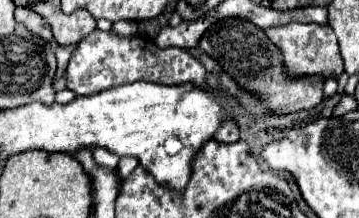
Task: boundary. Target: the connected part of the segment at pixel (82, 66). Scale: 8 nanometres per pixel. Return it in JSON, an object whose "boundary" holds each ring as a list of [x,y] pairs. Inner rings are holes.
{"boundary":[[[95,29],[91,35],[79,41],[77,49],[69,59],[65,77],[67,77],[67,89],[75,91],[77,95],[91,95],[103,89],[113,89],[131,83],[131,79],[143,79],[163,85],[179,85],[187,81],[205,85],[205,67],[185,49],[179,47],[159,49],[153,41],[143,41],[143,37],[139,35],[123,39],[113,35],[111,31]]]}

